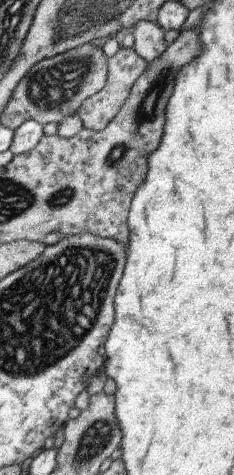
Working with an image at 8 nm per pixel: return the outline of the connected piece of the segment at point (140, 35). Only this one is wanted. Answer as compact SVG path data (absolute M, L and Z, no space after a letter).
M139 21L131 29L132 48L146 63L156 59L166 49L164 30L157 23Z

